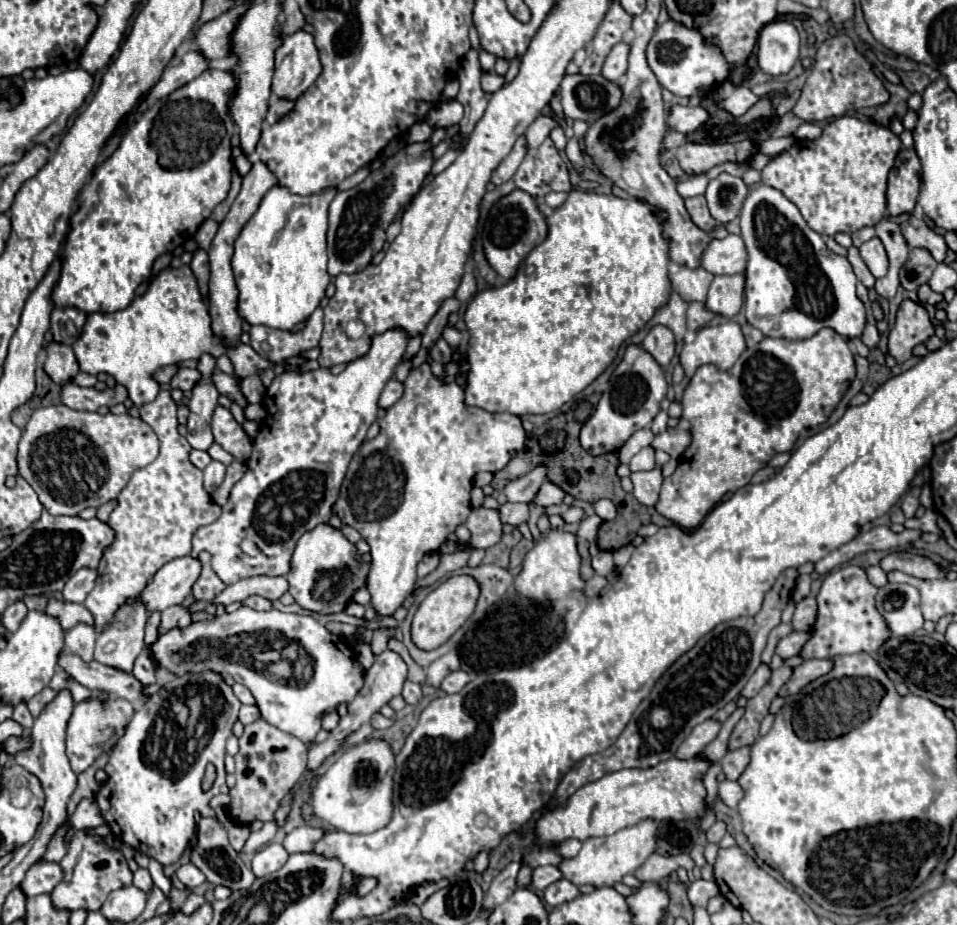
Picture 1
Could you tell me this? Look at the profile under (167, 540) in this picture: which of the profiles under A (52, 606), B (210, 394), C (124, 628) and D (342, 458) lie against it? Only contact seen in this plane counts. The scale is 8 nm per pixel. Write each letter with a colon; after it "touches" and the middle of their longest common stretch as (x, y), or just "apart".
A: touches (89, 612)
B: touches (187, 441)
C: touches (115, 613)
D: touches (202, 526)

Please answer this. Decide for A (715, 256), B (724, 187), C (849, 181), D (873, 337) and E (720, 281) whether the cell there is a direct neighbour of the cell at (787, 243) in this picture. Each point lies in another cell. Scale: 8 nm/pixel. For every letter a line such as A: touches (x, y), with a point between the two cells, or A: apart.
A: touches (746, 251)
B: touches (744, 202)
C: touches (795, 206)
D: touches (863, 329)
E: touches (744, 291)

